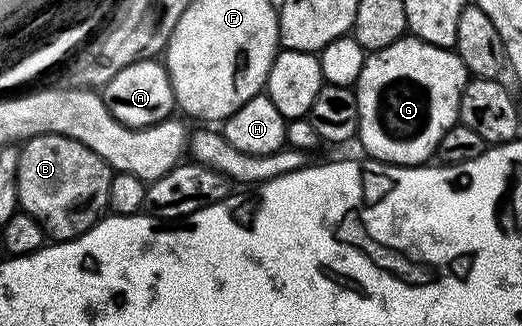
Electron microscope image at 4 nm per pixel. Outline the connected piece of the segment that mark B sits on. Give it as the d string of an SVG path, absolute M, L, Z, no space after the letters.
M33 136L18 148L16 194L18 207L42 227L51 241L77 240L99 220L103 219L110 203L112 169L95 152L67 136Z

